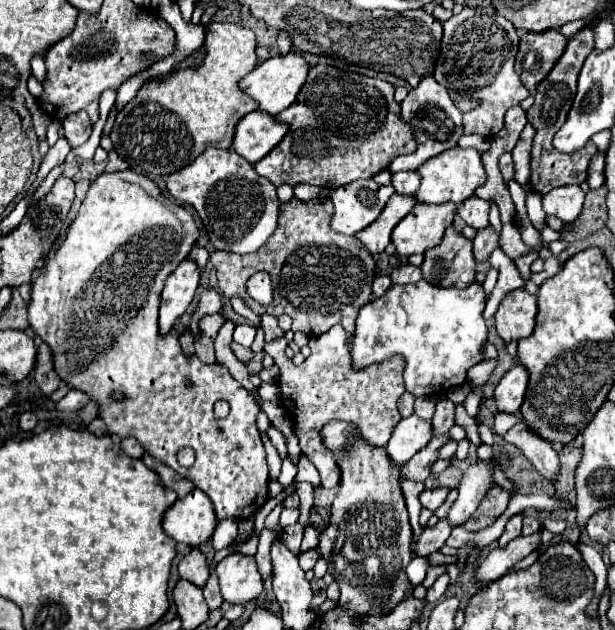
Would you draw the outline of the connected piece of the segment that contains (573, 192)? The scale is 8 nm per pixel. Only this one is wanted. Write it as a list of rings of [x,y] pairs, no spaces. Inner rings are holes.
[[[560,186],[552,190],[548,196],[542,196],[546,214],[558,216],[564,224],[572,222],[582,212],[584,190],[580,186]]]

